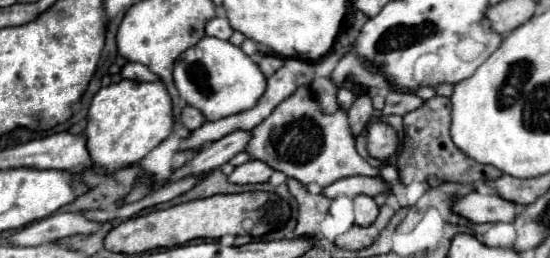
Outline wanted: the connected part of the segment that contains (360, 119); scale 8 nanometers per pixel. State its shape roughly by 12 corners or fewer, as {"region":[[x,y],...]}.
{"region":[[359,95],[347,111],[353,137],[367,127],[373,107]]}

